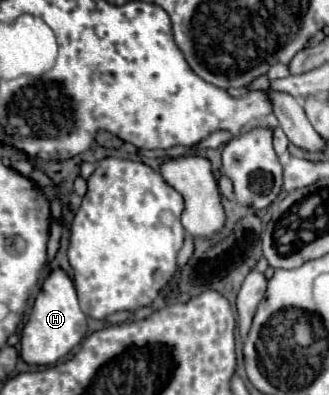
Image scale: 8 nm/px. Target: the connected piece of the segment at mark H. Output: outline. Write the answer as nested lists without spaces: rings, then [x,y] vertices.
[[[61,268],[51,270],[51,274],[43,282],[41,292],[35,298],[29,320],[23,326],[21,358],[33,366],[57,364],[61,358],[65,358],[83,340],[85,332],[87,332],[87,316],[83,314],[81,306],[79,306],[73,280]]]

